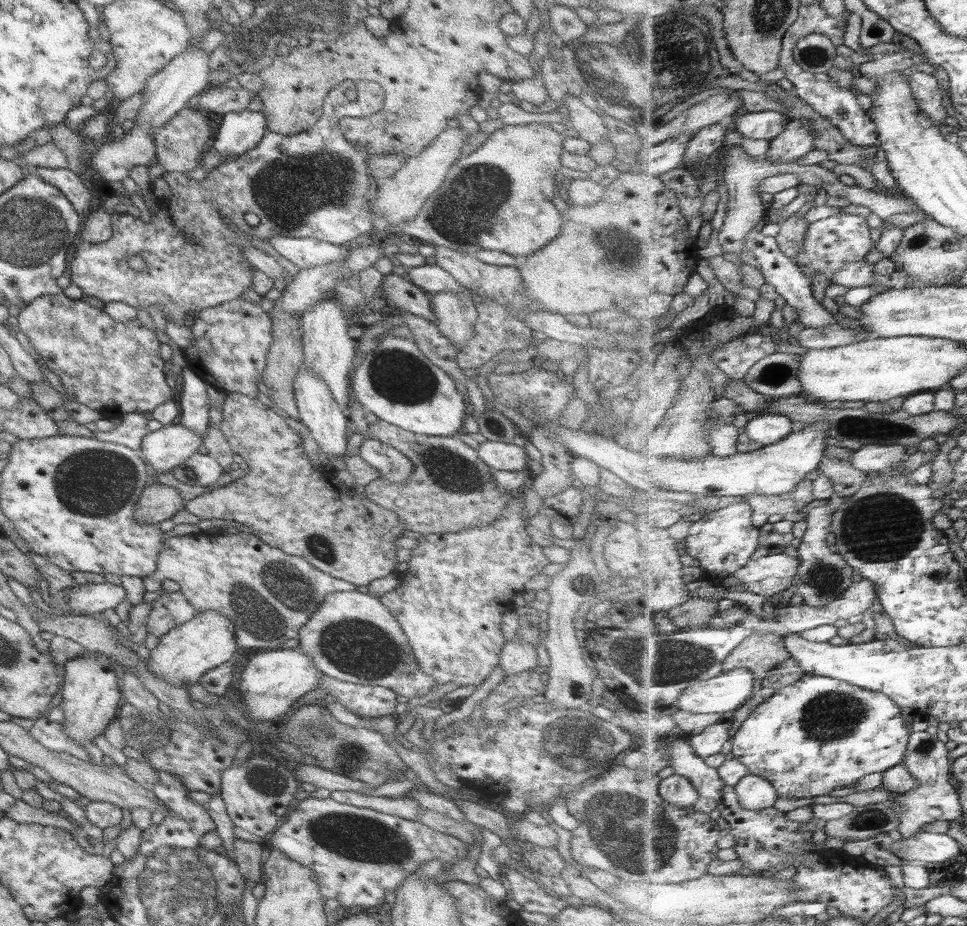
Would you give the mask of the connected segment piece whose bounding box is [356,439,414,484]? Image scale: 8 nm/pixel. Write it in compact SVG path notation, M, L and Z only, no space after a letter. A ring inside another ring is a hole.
M364 439L356 456L374 468L378 478L389 484L402 484L414 469L406 456L377 440Z

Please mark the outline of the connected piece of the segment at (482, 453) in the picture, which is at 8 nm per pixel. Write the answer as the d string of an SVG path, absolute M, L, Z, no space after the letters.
M485 441L477 446L476 456L492 471L519 472L527 469L523 448L503 442Z

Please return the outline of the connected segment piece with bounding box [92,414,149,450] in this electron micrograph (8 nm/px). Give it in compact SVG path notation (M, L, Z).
M121 414L121 423L109 432L93 430L93 439L117 444L130 450L140 449L141 440L147 435L146 419L141 414Z

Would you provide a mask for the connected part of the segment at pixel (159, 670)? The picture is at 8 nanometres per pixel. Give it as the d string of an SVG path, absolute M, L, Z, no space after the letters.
M206 610L160 636L145 663L155 678L185 689L198 682L208 670L227 662L238 650L230 620L214 610Z

